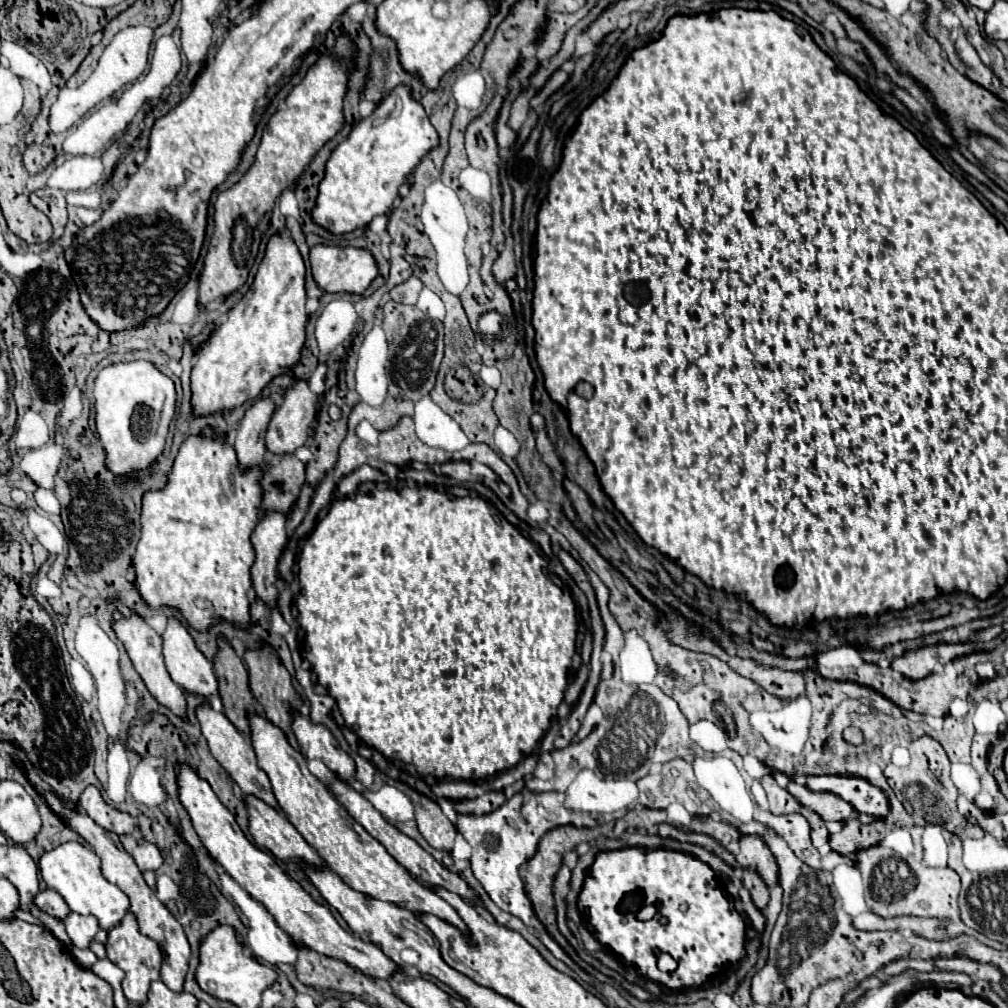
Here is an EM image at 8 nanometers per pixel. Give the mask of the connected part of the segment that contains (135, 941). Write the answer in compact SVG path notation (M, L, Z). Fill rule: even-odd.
M128 913L122 923L118 927L114 927L112 931L108 931L108 943L106 943L106 951L108 951L108 959L118 965L126 977L122 981L122 989L124 989L124 995L126 999L132 1003L132 1005L144 1005L146 1003L146 997L148 997L148 989L150 989L150 983L154 979L160 977L160 965L162 965L162 951L158 949L158 945L142 935L138 931L138 925L136 925L136 917L132 913Z

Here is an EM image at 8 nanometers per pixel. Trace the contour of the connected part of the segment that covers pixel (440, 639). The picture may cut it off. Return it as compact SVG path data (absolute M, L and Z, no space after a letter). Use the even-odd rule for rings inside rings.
M404 487L402 491L376 489L372 495L334 501L300 553L298 585L300 593L296 607L298 623L304 631L304 653L318 683L336 701L344 725L386 759L394 759L396 753L396 757L402 763L412 765L420 777L432 775L436 779L450 777L472 781L510 769L536 749L542 735L548 731L552 717L556 717L558 705L568 687L568 667L576 653L576 603L564 591L562 581L552 573L548 561L540 555L534 543L522 537L488 501L480 497L452 499L432 487Z

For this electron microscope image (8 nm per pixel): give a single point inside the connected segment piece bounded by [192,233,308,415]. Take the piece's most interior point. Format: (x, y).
(263, 333)

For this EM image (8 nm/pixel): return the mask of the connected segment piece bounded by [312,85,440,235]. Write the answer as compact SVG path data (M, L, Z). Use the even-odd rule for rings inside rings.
M408 85L394 87L372 115L354 125L352 133L332 151L326 163L326 175L320 183L316 207L312 209L314 223L340 235L386 213L394 205L406 175L410 175L422 157L438 145L438 133L422 103L414 99L412 89Z

